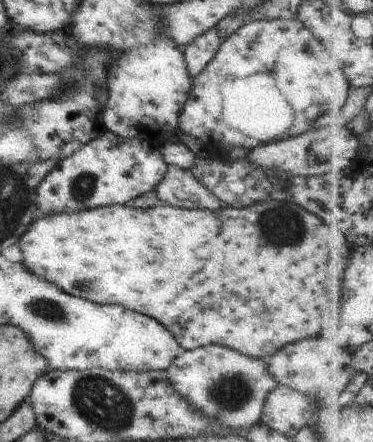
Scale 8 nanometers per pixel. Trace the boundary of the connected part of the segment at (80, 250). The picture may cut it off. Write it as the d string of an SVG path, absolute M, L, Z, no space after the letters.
M265 200L264 202L253 204L251 207L247 207L247 209L231 209L231 207L225 207L225 209L217 209L217 211L203 211L203 209L201 209L201 211L199 211L199 209L195 209L195 211L187 211L185 208L176 208L165 204L142 210L128 206L127 204L110 205L90 210L81 209L80 213L79 211L76 211L72 214L51 215L49 219L41 219L41 221L33 223L33 225L29 227L29 231L21 237L19 247L21 247L21 251L23 251L23 265L27 265L26 268L32 274L35 273L37 277L43 277L43 279L47 279L47 281L55 283L60 290L65 291L65 293L69 293L69 295L78 298L83 297L83 299L92 301L99 305L103 305L103 303L105 303L105 305L123 305L123 307L127 307L127 309L139 311L139 313L143 313L143 315L149 315L149 317L157 319L161 325L165 325L165 327L173 333L173 337L179 342L179 345L181 345L184 350L192 350L195 349L195 347L205 347L205 345L217 343L217 345L225 345L225 347L237 349L237 351L239 351L239 353L243 353L243 355L249 355L249 357L257 357L259 359L263 359L263 355L265 355L265 353L269 353L269 351L275 351L275 349L283 347L285 343L293 343L293 341L299 341L299 339L305 339L305 337L317 337L317 335L319 335L319 331L321 331L323 315L333 315L333 309L339 309L339 315L341 315L341 309L343 309L344 301L343 281L345 281L345 271L348 269L347 265L349 265L352 260L354 248L351 246L346 233L343 233L342 226L339 226L338 229L334 229L333 226L328 226L322 219L319 219L316 215L311 215L309 211L305 211L303 207L299 207L299 205L295 205L295 203L275 200Z

